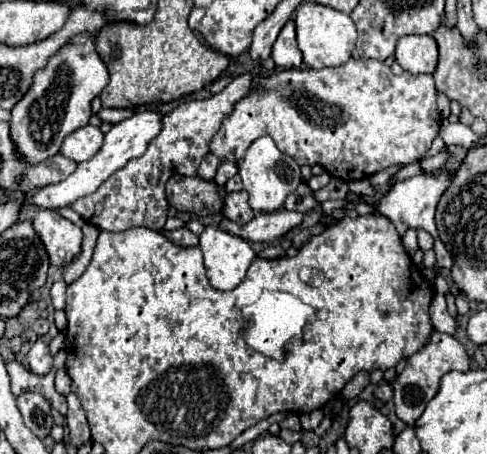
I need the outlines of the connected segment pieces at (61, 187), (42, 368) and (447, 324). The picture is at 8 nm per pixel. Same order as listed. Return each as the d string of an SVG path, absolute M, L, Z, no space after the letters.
M144 108L144 110L134 112L134 116L130 116L128 120L122 120L120 124L114 124L112 130L106 134L100 152L98 152L92 160L80 162L74 174L70 174L70 176L68 176L66 180L62 180L60 184L44 186L40 192L36 192L34 196L30 196L28 202L36 204L38 208L64 208L64 206L70 206L72 202L76 202L78 198L92 194L92 192L94 192L104 180L108 180L116 170L124 168L126 162L130 162L132 158L140 158L140 156L146 152L148 144L162 132L162 120L164 120L164 114L160 114L158 110Z
M40 338L32 344L32 348L30 348L30 352L26 354L26 358L30 356L30 370L34 372L34 374L38 374L38 376L44 376L44 374L48 374L50 370L52 370L52 354L50 354L50 350L48 350L48 346L46 346L46 342L42 342Z
M436 294L436 296L432 298L430 316L432 316L432 326L434 326L434 330L444 332L444 334L456 334L456 330L458 330L458 320L448 314L444 294Z

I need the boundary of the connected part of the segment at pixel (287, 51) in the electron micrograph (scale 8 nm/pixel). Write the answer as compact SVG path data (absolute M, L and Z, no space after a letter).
M288 20L272 46L272 60L278 68L302 68L302 52L296 46L294 20Z

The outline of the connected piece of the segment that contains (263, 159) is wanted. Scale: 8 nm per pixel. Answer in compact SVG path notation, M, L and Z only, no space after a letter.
M260 136L246 150L244 160L240 160L240 176L244 190L250 194L250 206L254 212L274 212L282 208L286 196L302 184L300 166L286 154L282 154L270 136Z

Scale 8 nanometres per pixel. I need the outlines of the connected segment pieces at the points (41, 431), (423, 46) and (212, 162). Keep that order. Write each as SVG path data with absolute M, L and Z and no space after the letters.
M26 392L26 394L18 396L18 408L20 408L20 414L22 414L26 426L38 438L46 438L50 434L50 430L54 426L52 408L50 408L48 400L42 394Z
M402 36L396 44L396 62L412 74L432 74L438 62L438 48L432 36Z
M210 152L210 154L206 154L206 158L202 160L202 164L200 164L200 168L198 168L198 176L204 178L204 180L212 180L214 174L216 174L216 170L218 170L218 166L220 166L220 160Z

